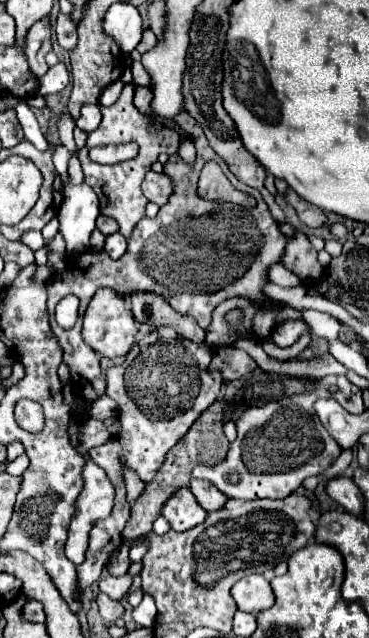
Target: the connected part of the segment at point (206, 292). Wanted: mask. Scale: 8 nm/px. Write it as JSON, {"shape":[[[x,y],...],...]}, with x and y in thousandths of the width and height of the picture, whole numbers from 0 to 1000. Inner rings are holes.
{"shape":[[[507,172],[474,185],[474,194],[507,207],[534,232],[528,257],[507,257],[491,245],[469,241],[442,270],[458,273],[474,285],[474,301],[458,317],[431,329],[425,342],[388,342],[360,367],[344,373],[344,395],[322,408],[301,408],[290,395],[241,392],[203,404],[187,404],[192,420],[154,433],[138,445],[127,445],[127,483],[133,505],[144,520],[171,542],[171,564],[192,580],[192,602],[214,622],[233,633],[252,633],[263,624],[285,618],[285,589],[268,577],[268,558],[225,536],[225,492],[263,458],[263,451],[301,448],[322,461],[360,458],[420,458],[442,467],[501,467],[507,473],[485,473],[485,489],[512,492],[534,502],[550,517],[572,511],[572,492],[593,473],[631,464],[659,464],[680,473],[724,473],[724,489],[702,486],[686,498],[686,511],[669,517],[686,530],[718,533],[740,514],[778,502],[821,502],[810,486],[767,483],[767,476],[740,476],[734,467],[713,461],[713,448],[729,442],[724,426],[729,417],[756,414],[772,398],[778,370],[756,361],[756,351],[740,345],[724,320],[707,304],[680,295],[680,307],[691,307],[691,326],[659,326],[626,317],[572,317],[550,313],[534,304],[534,282],[556,251],[577,251],[588,241],[572,235],[545,197],[512,182]],[[182,461],[203,461],[214,467],[214,498],[198,514],[176,517],[154,509],[146,498],[149,481]]]}

